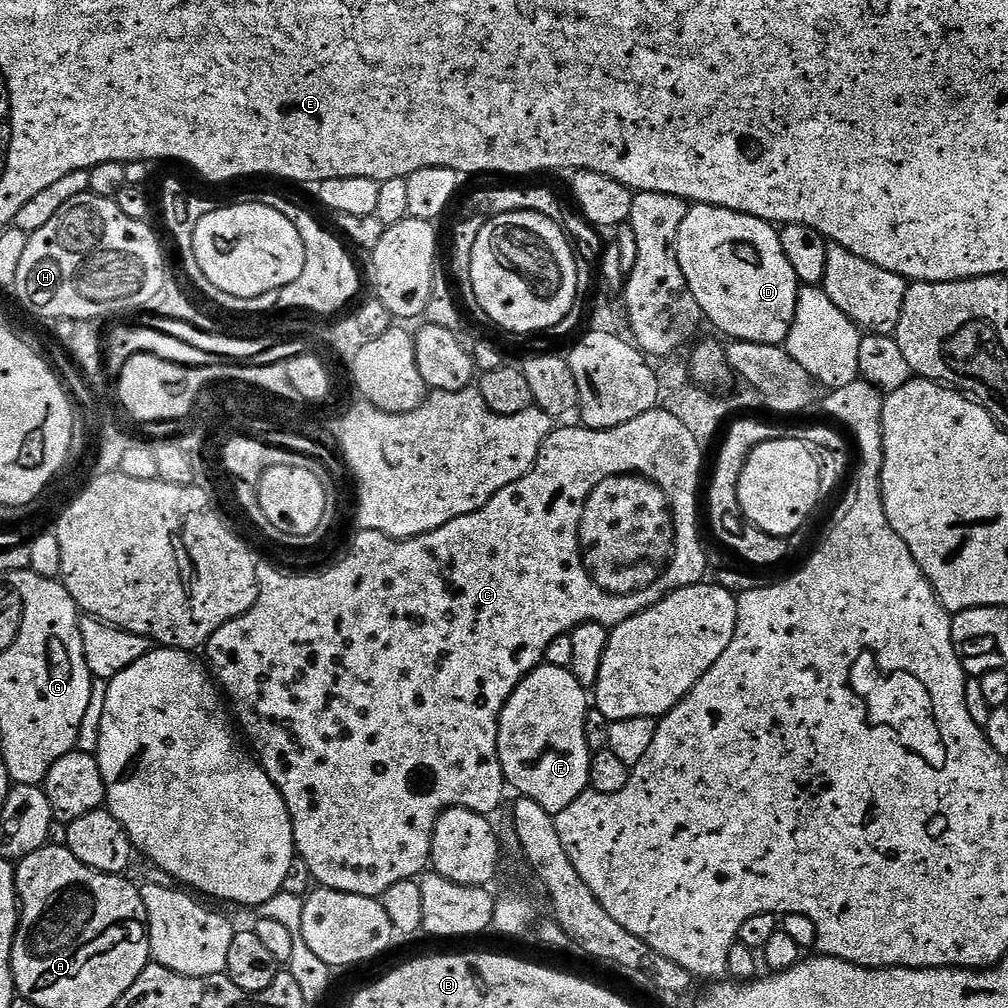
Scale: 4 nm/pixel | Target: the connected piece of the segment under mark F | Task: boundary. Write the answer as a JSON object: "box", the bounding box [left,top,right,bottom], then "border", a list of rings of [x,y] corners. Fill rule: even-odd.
{"box":[498,663,592,814],"border":[[[545,663],[528,673],[514,689],[500,715],[498,758],[507,787],[517,788],[520,796],[534,798],[534,802],[538,802],[542,810],[553,814],[566,810],[570,802],[589,791],[588,775],[592,761],[592,752],[586,742],[586,714],[589,707],[589,693],[569,669]]]}

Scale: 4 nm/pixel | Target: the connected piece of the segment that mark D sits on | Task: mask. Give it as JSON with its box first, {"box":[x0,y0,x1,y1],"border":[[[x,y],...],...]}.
{"box":[676,204,802,345],"border":[[[692,204],[686,218],[682,218],[682,226],[678,226],[676,257],[703,319],[707,323],[709,320],[718,331],[725,332],[729,341],[779,345],[787,341],[802,285],[786,254],[782,254],[779,231],[767,220],[709,204]]]}

